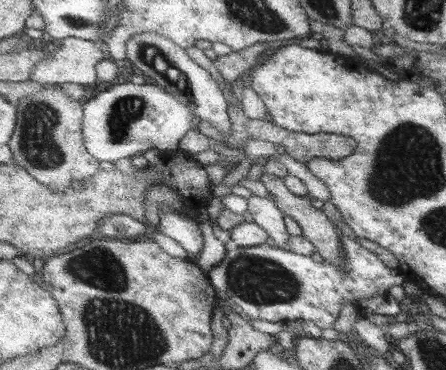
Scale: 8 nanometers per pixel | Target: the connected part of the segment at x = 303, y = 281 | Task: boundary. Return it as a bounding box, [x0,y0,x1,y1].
[208,235,407,329]

